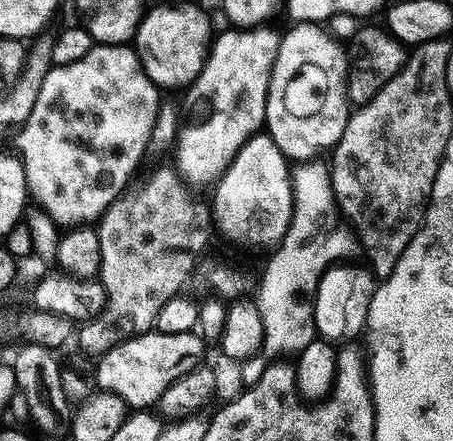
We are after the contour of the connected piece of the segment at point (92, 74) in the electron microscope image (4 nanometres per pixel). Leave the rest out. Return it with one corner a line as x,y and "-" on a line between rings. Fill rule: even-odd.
96,43
89,51
89,55
85,55
85,59
77,59
77,63
54,66
45,75
45,79
41,83
41,91
33,103
33,111
29,114
29,119
24,123
22,129
18,130
17,138
19,137
20,149
18,152
21,154
21,160
25,167
28,190
34,196
35,193
39,196
36,197
37,203
51,216
57,226
74,227
98,222
104,211
118,199
120,193
128,188
129,182
132,180
130,177
134,175
135,168
138,167
139,160
142,159
143,152
146,151
147,144
151,141
151,132
157,129
161,108
159,93
161,94
160,86
154,85
149,79
149,75
145,75
145,71
141,67
141,59
130,44
100,45

